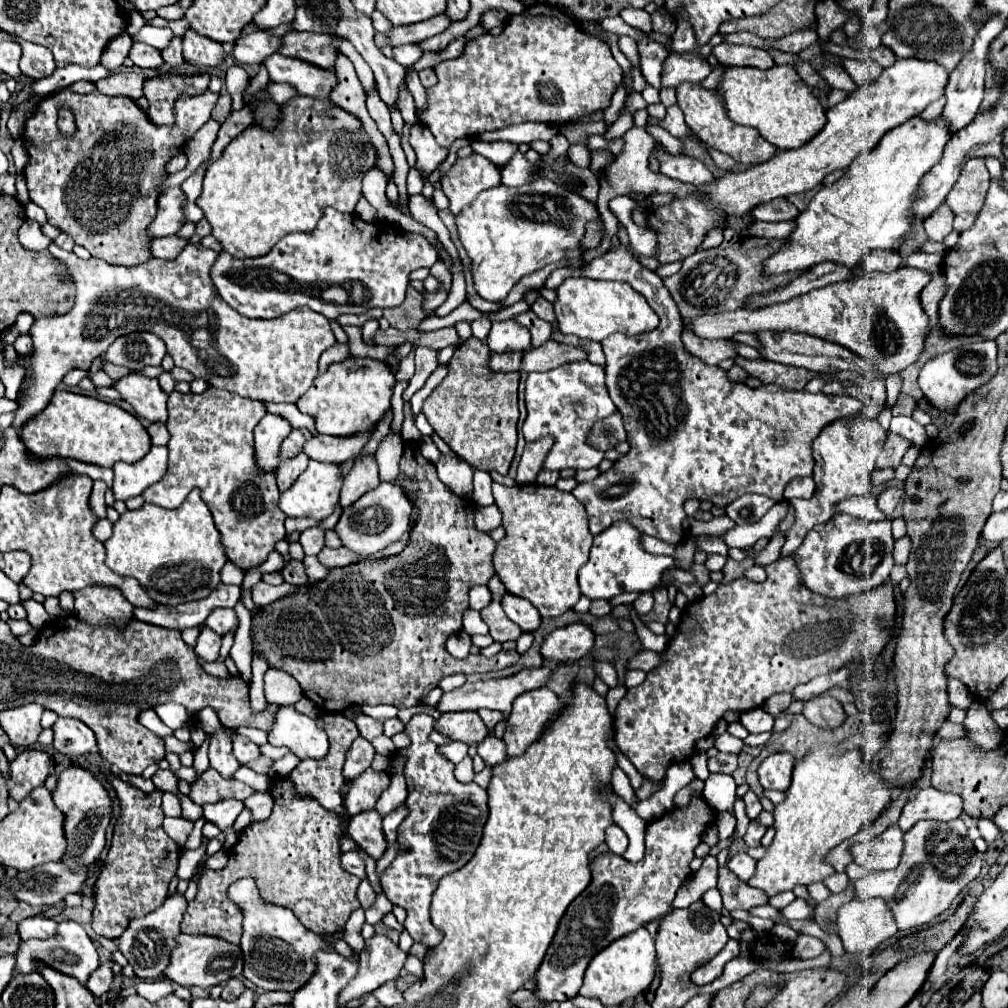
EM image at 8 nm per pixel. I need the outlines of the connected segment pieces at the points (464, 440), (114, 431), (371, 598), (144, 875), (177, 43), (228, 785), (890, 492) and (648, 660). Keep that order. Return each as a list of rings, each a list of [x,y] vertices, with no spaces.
[[[475,337],[463,341],[449,361],[449,375],[429,395],[423,413],[451,451],[463,457],[473,469],[507,475],[517,443],[519,373],[495,373],[485,369],[489,353],[489,347]]]
[[[55,391],[45,411],[23,427],[21,441],[35,457],[73,457],[101,467],[113,467],[117,461],[135,463],[151,449],[151,437],[135,415],[71,391]]]
[[[405,441],[405,449],[403,449],[403,455],[401,455],[401,463],[399,463],[399,469],[401,469],[401,477],[403,479],[413,479],[417,483],[417,491],[413,493],[407,493],[407,495],[415,495],[413,497],[413,503],[417,505],[419,513],[417,513],[417,519],[415,519],[415,525],[411,527],[411,533],[409,533],[409,541],[407,541],[407,547],[397,553],[397,555],[391,555],[391,557],[383,557],[383,559],[377,559],[377,561],[357,561],[357,563],[351,563],[347,567],[339,567],[339,569],[329,569],[329,575],[323,579],[323,581],[317,581],[313,585],[299,585],[295,587],[295,591],[289,595],[289,597],[281,597],[265,607],[259,607],[255,613],[253,613],[253,619],[251,619],[251,641],[253,641],[253,653],[257,653],[261,659],[267,661],[269,667],[273,669],[281,669],[281,671],[287,671],[289,675],[297,677],[299,683],[303,683],[303,695],[307,699],[311,699],[313,703],[317,703],[325,711],[330,713],[341,713],[347,710],[349,707],[356,705],[381,705],[381,703],[389,703],[389,705],[397,705],[397,707],[415,707],[421,703],[421,699],[439,685],[439,681],[445,677],[445,675],[451,675],[451,673],[485,673],[485,671],[495,671],[495,669],[503,669],[503,667],[509,667],[513,663],[517,663],[519,659],[519,653],[517,651],[501,651],[497,653],[493,659],[487,659],[483,655],[469,655],[467,659],[455,659],[447,653],[445,649],[445,643],[447,643],[447,637],[461,631],[463,629],[463,611],[469,609],[469,589],[475,587],[475,585],[483,585],[489,581],[489,575],[495,573],[493,569],[493,563],[491,563],[491,557],[493,557],[493,549],[495,549],[495,541],[487,535],[487,533],[481,533],[475,529],[475,503],[471,499],[465,499],[465,497],[457,497],[439,477],[437,477],[437,467],[427,461],[423,455],[421,455],[421,443],[419,441]]]
[[[111,777],[111,783],[113,783],[117,795],[119,795],[119,801],[121,801],[121,815],[117,817],[115,831],[113,831],[113,841],[111,841],[107,859],[103,863],[101,875],[95,883],[93,931],[97,935],[117,939],[127,929],[131,919],[151,913],[153,909],[157,909],[161,905],[161,899],[167,897],[169,881],[177,871],[177,861],[179,861],[181,847],[175,845],[175,841],[167,833],[163,833],[161,821],[163,821],[165,815],[163,815],[163,809],[161,809],[161,791],[159,789],[155,793],[143,793],[141,789],[137,789],[133,785],[125,785],[125,781],[113,779],[113,777]]]
[[[173,35],[173,37],[171,37],[171,41],[169,41],[169,45],[167,45],[167,47],[161,51],[161,55],[163,55],[165,63],[169,63],[173,69],[175,69],[175,67],[179,67],[179,65],[183,63],[181,39],[179,39],[177,35]]]
[[[221,775],[211,781],[195,781],[191,785],[191,801],[197,805],[217,803],[221,799],[245,799],[253,789],[241,781],[227,781]]]
[[[887,487],[887,489],[879,495],[879,499],[877,499],[879,509],[881,509],[885,515],[891,515],[891,511],[893,511],[895,505],[901,501],[901,497],[903,497],[903,489],[901,489],[901,487]]]
[[[641,651],[637,653],[635,657],[631,657],[627,661],[627,669],[643,669],[643,671],[649,671],[653,667],[659,665],[659,655],[655,651]]]

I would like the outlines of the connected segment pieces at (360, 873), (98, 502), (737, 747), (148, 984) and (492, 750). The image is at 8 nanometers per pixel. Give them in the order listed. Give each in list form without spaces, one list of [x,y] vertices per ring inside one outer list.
[[[347,851],[341,855],[341,867],[353,875],[357,875],[359,879],[365,877],[365,863],[363,859],[355,853],[355,851]]]
[[[95,481],[93,483],[93,491],[91,491],[91,497],[89,497],[89,507],[93,509],[93,513],[97,517],[105,517],[105,481]]]
[[[723,733],[723,735],[715,737],[715,747],[723,753],[739,753],[743,749],[743,741],[729,733]]]
[[[159,979],[159,981],[141,981],[135,987],[137,987],[137,995],[141,995],[141,997],[145,997],[149,1001],[159,1001],[159,999],[173,993],[171,985],[167,981],[163,981],[163,979]]]
[[[489,733],[489,735],[485,737],[485,741],[477,743],[477,753],[485,759],[487,765],[503,763],[503,761],[507,759],[505,751],[507,751],[507,749],[505,749],[505,741],[499,739],[499,737],[495,737],[493,733]]]

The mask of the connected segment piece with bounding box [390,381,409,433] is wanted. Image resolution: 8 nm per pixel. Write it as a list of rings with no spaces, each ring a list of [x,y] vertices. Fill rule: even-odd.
[[[403,381],[401,385],[395,385],[391,398],[391,408],[393,411],[393,420],[390,425],[390,431],[400,433],[401,425],[404,419],[404,400],[403,392],[407,388],[409,381]]]

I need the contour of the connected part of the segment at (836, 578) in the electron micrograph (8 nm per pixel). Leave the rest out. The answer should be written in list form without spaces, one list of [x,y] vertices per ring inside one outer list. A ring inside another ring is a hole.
[[[835,515],[831,521],[815,525],[793,557],[801,559],[797,565],[803,585],[815,593],[841,599],[845,595],[869,591],[885,583],[895,565],[891,521],[863,521],[851,515]]]

